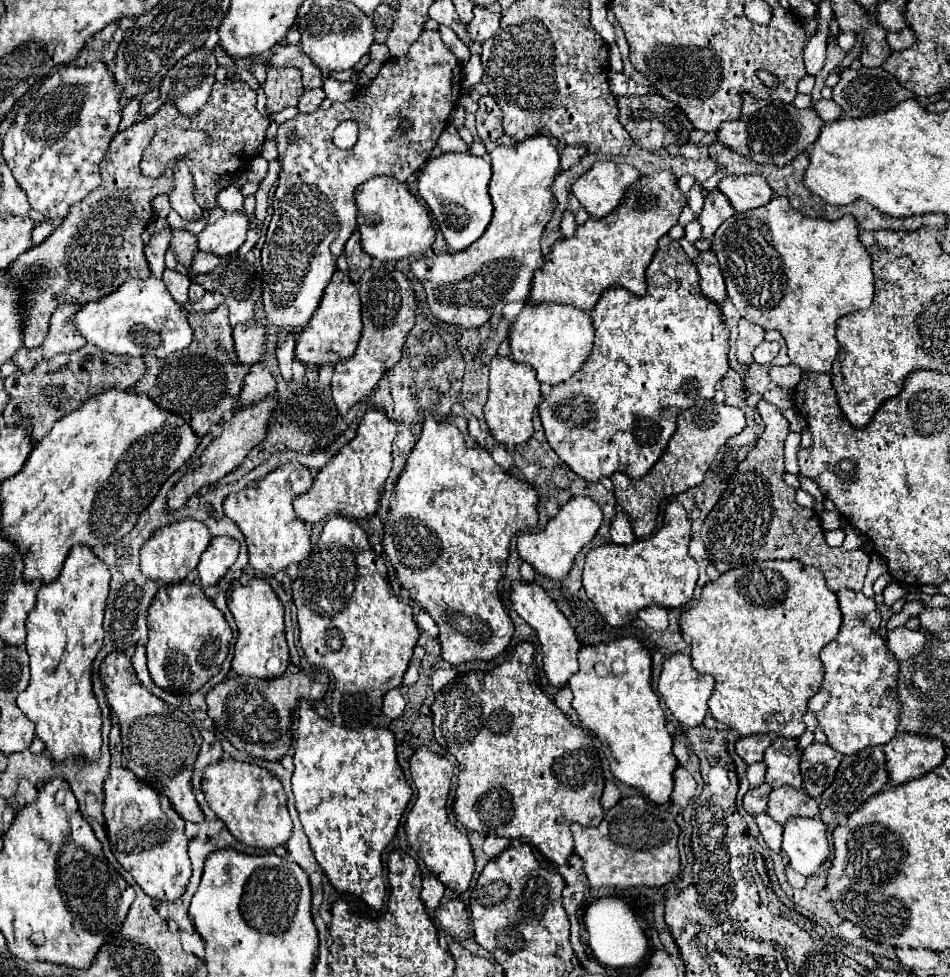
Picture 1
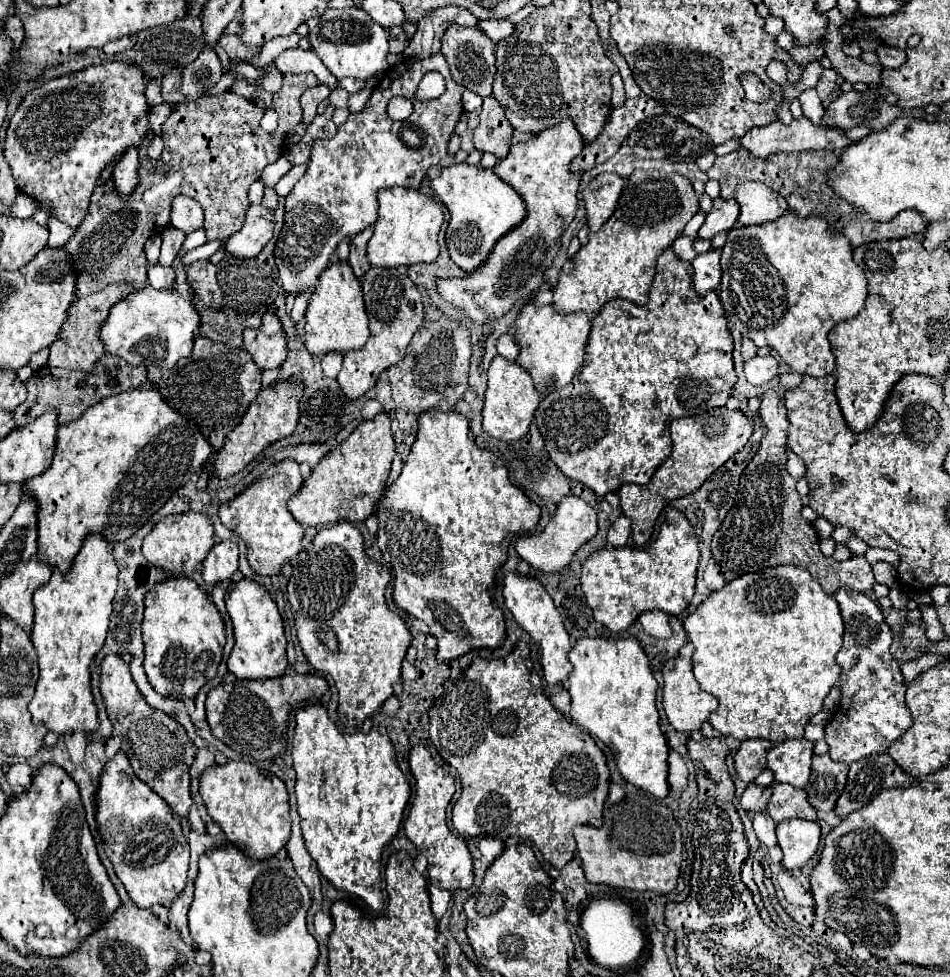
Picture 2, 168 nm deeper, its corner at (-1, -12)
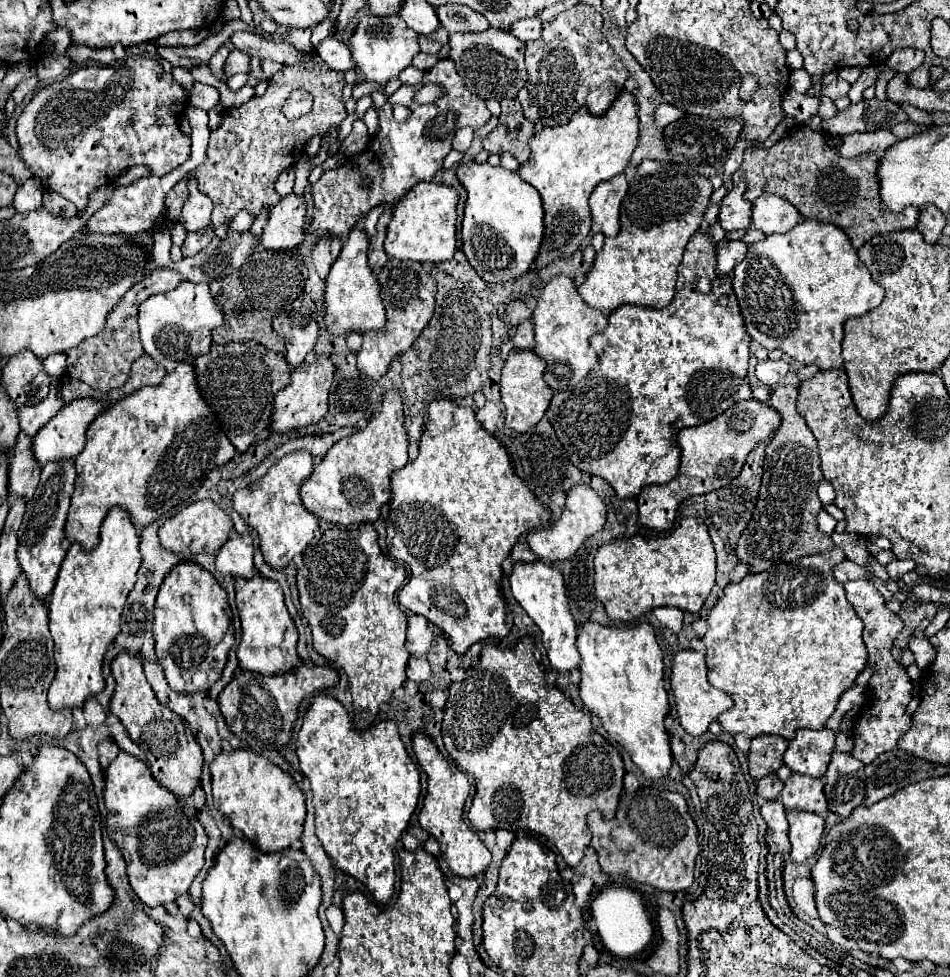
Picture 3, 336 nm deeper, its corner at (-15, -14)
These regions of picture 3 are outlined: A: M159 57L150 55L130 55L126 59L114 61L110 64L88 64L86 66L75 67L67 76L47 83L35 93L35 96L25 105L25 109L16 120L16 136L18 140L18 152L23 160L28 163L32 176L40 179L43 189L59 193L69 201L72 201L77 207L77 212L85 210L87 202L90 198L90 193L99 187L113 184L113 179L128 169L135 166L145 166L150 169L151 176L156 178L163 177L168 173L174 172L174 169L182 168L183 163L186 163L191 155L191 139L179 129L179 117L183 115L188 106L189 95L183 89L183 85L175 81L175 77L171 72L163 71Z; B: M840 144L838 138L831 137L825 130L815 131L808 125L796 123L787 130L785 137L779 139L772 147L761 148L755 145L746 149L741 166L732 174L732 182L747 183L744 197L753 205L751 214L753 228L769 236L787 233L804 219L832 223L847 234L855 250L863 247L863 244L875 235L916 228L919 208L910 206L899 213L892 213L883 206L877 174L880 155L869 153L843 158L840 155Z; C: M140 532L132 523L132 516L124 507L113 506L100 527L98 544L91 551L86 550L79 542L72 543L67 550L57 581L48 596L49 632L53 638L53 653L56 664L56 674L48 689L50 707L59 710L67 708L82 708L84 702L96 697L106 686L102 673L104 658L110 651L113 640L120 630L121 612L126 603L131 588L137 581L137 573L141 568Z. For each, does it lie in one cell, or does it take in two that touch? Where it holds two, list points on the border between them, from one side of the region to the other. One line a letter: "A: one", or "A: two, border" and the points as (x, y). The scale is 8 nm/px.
A: one
B: two, border (752, 202), (763, 192), (771, 192), (786, 198), (804, 218)
C: one

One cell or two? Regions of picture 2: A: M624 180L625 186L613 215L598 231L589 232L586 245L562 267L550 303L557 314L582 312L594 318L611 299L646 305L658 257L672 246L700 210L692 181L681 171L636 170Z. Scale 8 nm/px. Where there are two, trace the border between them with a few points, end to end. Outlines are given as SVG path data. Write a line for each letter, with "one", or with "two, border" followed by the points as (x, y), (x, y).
A: one

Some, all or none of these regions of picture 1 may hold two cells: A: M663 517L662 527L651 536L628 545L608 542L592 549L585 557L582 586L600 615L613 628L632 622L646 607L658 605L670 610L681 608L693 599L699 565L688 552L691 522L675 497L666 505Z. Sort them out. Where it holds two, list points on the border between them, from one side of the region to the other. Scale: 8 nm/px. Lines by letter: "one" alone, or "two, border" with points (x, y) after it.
A: one

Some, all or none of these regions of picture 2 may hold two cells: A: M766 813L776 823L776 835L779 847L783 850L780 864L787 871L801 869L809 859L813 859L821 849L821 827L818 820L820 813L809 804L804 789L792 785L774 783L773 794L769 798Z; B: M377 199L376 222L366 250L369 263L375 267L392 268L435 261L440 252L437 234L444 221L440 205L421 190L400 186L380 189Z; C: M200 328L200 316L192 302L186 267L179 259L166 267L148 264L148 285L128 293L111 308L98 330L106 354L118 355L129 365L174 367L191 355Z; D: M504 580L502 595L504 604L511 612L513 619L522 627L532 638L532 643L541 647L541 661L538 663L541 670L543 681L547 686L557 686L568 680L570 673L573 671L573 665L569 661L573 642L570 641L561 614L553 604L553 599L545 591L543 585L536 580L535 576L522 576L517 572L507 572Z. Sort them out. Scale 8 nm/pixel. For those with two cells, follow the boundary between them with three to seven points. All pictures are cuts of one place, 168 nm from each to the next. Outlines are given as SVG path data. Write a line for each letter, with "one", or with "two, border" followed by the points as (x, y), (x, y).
A: two, border (817, 822), (794, 817), (776, 824)
B: one
C: two, border (173, 265), (175, 271), (173, 289), (157, 289), (148, 284)
D: one

